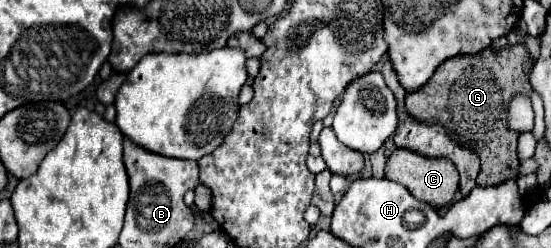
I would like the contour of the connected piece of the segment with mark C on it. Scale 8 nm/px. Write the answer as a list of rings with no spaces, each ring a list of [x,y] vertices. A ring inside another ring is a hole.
[[[395,149],[391,153],[391,157],[387,159],[387,165],[385,165],[385,177],[395,183],[401,183],[403,187],[409,189],[409,193],[415,199],[421,199],[437,209],[445,207],[453,201],[453,195],[455,195],[457,183],[459,183],[459,173],[449,159],[429,159],[429,157],[417,155],[407,149]]]

